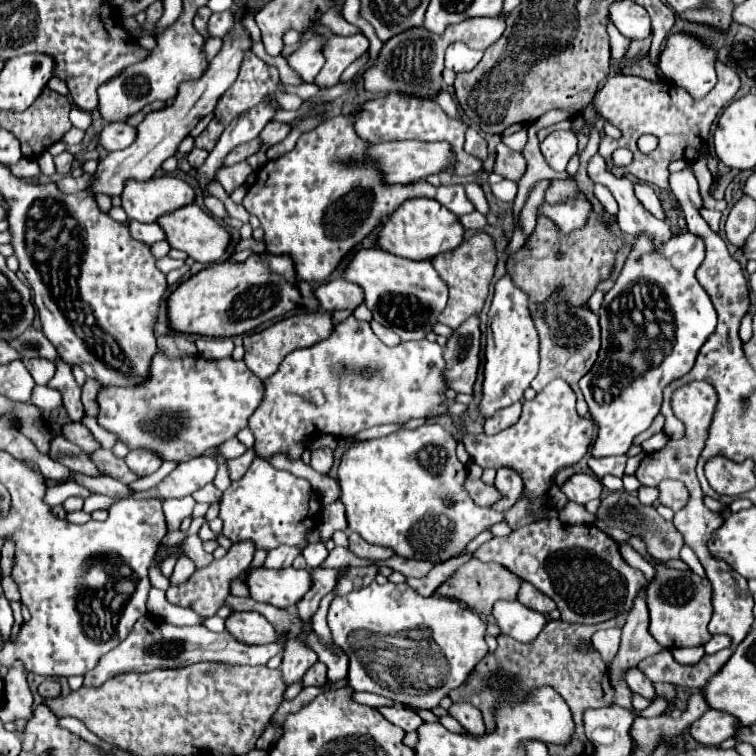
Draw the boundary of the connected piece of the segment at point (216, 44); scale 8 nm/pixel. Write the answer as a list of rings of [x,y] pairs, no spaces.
[[[220,37],[210,38],[205,41],[204,53],[205,53],[208,61],[213,59],[213,57],[215,57],[215,55],[217,55],[217,53],[219,52],[219,49],[221,49],[222,45],[223,45],[223,41],[222,41],[222,38],[220,38]]]

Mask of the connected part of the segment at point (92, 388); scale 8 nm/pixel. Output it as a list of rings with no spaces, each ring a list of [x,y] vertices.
[[[87,377],[87,381],[85,381],[85,385],[81,387],[81,391],[83,391],[83,407],[85,407],[85,413],[87,415],[91,415],[91,417],[97,417],[97,413],[99,413],[99,407],[97,407],[97,391],[99,391],[99,383],[95,381],[95,379],[89,379]]]

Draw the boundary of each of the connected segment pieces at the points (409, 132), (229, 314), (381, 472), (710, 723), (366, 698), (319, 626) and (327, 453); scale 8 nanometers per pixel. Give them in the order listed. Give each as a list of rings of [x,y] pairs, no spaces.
[[[379,95],[363,105],[359,105],[355,111],[355,129],[359,137],[371,141],[371,143],[383,143],[383,141],[399,141],[399,139],[417,139],[417,141],[449,141],[451,147],[455,147],[455,157],[459,163],[455,163],[455,171],[447,171],[449,175],[473,175],[481,171],[479,159],[471,159],[463,151],[463,139],[465,139],[465,125],[453,119],[447,119],[445,111],[439,107],[437,101],[421,101],[411,99],[411,95]]]
[[[253,253],[243,263],[213,263],[171,293],[167,303],[171,329],[177,333],[197,333],[207,337],[245,335],[259,325],[301,307],[297,283],[299,279],[289,255]]]
[[[425,423],[419,429],[401,429],[381,439],[355,441],[343,453],[337,471],[349,529],[373,545],[391,547],[401,557],[443,563],[465,549],[465,545],[481,531],[503,521],[503,515],[489,507],[475,507],[471,497],[463,493],[467,469],[459,463],[455,445],[457,441],[453,435],[437,423]]]
[[[709,709],[701,719],[697,719],[689,727],[689,733],[695,737],[695,741],[699,741],[703,745],[719,745],[725,739],[733,737],[739,727],[741,725],[735,715],[729,715],[729,713],[717,711],[717,709]]]
[[[354,692],[352,699],[357,701],[359,704],[367,705],[370,707],[379,707],[379,706],[394,706],[394,702],[391,699],[385,698],[381,695],[368,692]]]
[[[334,592],[327,594],[320,602],[319,608],[312,617],[313,630],[319,638],[326,644],[332,642],[331,632],[327,625],[327,613],[332,600],[336,597]]]
[[[321,447],[321,449],[313,449],[311,451],[311,467],[319,473],[327,473],[333,465],[333,453],[329,447]]]

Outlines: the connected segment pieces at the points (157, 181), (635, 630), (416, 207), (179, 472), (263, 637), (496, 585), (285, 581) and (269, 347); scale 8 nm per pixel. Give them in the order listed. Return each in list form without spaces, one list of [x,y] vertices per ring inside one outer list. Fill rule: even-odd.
[[[159,175],[147,183],[127,183],[121,199],[129,219],[155,223],[161,215],[193,203],[195,191],[181,177]]]
[[[645,589],[635,597],[631,611],[627,613],[627,623],[623,627],[623,639],[619,653],[609,669],[611,685],[615,689],[615,703],[621,707],[633,707],[631,705],[631,689],[627,687],[623,679],[623,671],[627,667],[635,667],[639,661],[643,661],[649,655],[665,651],[649,633],[649,609],[645,603]]]
[[[409,199],[403,203],[381,227],[379,233],[379,245],[387,249],[389,253],[413,261],[423,261],[423,259],[433,259],[439,253],[453,251],[463,243],[465,231],[463,225],[459,223],[459,217],[453,215],[447,207],[443,207],[435,199]]]
[[[199,457],[191,459],[191,463],[177,465],[159,485],[147,489],[147,491],[135,491],[133,499],[169,499],[169,497],[185,497],[193,491],[205,487],[213,481],[217,473],[217,463],[211,457]]]
[[[233,613],[227,619],[227,631],[235,635],[235,639],[247,645],[267,645],[267,643],[287,643],[287,637],[279,635],[275,627],[259,613]]]
[[[469,559],[445,583],[441,583],[435,593],[441,595],[441,597],[451,597],[451,599],[463,601],[477,615],[487,617],[487,615],[491,615],[491,609],[493,609],[495,601],[499,601],[499,599],[515,601],[517,599],[519,585],[521,585],[521,579],[517,575],[513,575],[511,571],[507,571],[503,565],[497,565],[497,563],[481,563],[479,559]]]
[[[259,567],[249,573],[247,587],[255,601],[271,603],[279,609],[291,609],[311,589],[311,573],[293,567],[283,571],[263,571],[263,567]]]
[[[297,313],[291,315],[287,319],[281,319],[279,323],[253,333],[253,335],[245,335],[243,337],[243,345],[245,345],[245,365],[259,377],[259,379],[267,379],[271,377],[281,361],[285,359],[285,355],[289,355],[295,349],[301,347],[311,347],[323,339],[327,339],[333,331],[333,321],[331,321],[331,313]]]

